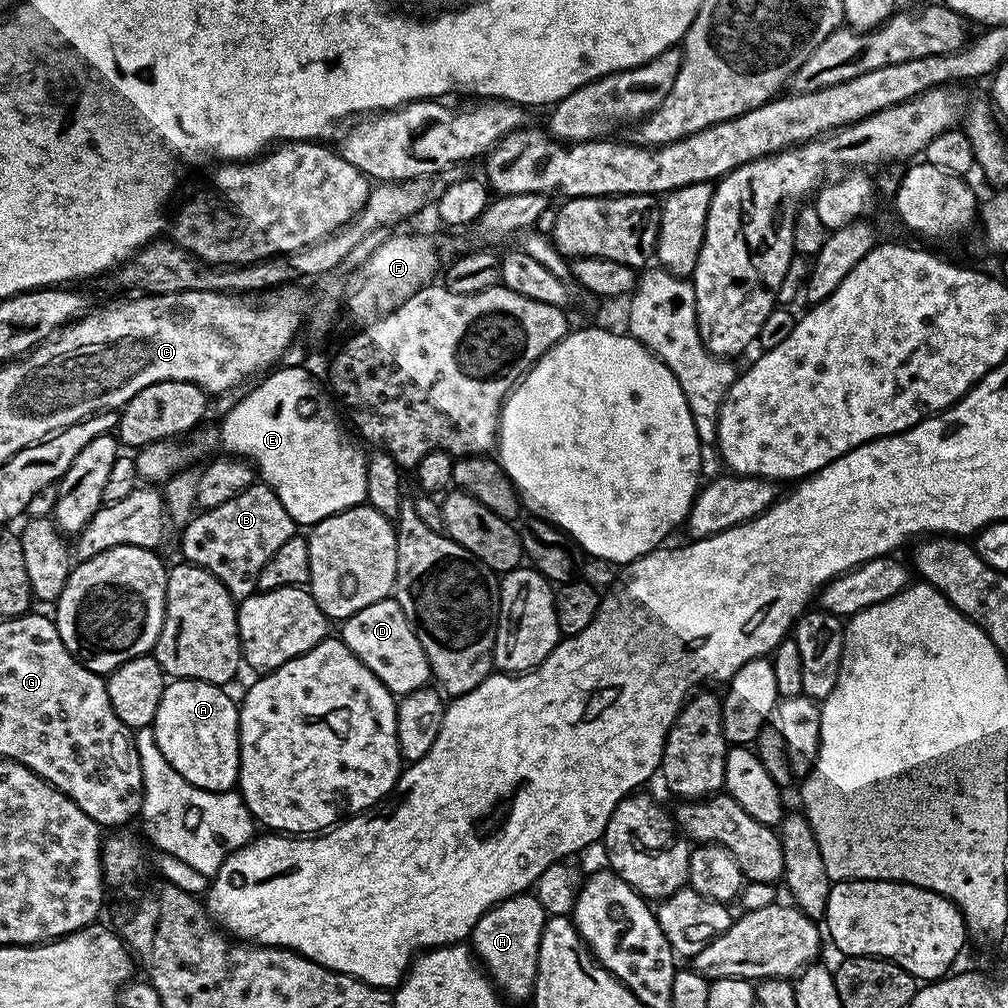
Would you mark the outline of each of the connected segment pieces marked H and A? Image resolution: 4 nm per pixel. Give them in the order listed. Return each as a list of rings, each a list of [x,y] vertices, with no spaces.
[[[521,894],[494,905],[474,926],[470,947],[501,997],[509,1001],[531,1001],[532,992],[536,989],[538,946],[542,942],[545,919],[546,913],[538,897]]]
[[[173,679],[165,683],[158,714],[150,725],[158,750],[194,786],[207,792],[231,792],[240,779],[240,709],[219,684]]]

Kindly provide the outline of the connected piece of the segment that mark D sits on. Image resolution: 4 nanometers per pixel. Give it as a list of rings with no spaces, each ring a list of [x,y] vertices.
[[[396,599],[370,602],[366,610],[358,610],[358,614],[343,621],[339,628],[339,639],[388,687],[389,692],[401,697],[419,688],[429,687],[432,667],[426,658],[426,650],[422,650],[418,634],[414,634]]]

